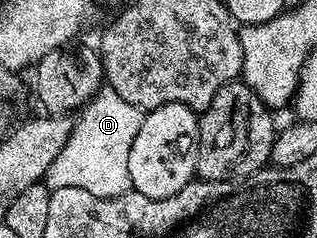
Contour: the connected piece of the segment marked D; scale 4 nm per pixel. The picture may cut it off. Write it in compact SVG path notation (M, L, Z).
M104 85L91 101L78 111L71 127L69 140L53 160L45 182L51 190L57 188L85 188L93 196L116 198L132 193L129 176L129 148L141 132L144 110L129 100L121 100L113 88Z

